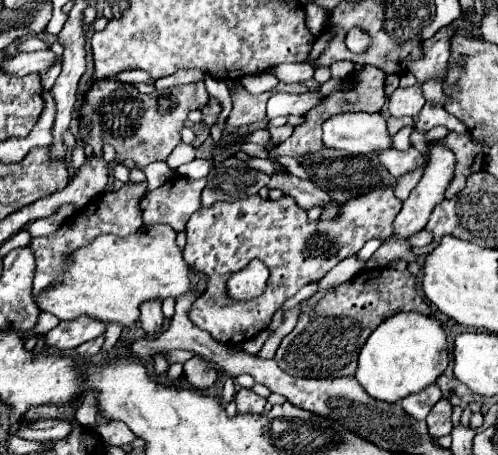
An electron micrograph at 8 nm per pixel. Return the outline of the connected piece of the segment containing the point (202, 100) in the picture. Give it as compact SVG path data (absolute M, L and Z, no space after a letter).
M96 80L90 90L84 96L84 106L80 108L80 120L88 122L88 132L86 126L80 124L80 138L84 146L90 146L92 152L96 156L102 156L102 146L110 144L116 150L116 160L118 162L126 162L132 160L136 164L136 168L144 168L150 162L156 160L166 160L170 156L170 152L180 144L180 132L186 126L186 118L188 112L192 110L202 110L208 102L208 94L204 90L204 82L192 82L186 86L176 86L176 88L166 88L160 92L152 92L152 94L142 94L138 92L138 88L134 84L124 84L120 80Z

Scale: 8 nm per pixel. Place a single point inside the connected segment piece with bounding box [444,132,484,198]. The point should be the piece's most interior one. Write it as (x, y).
(469, 155)

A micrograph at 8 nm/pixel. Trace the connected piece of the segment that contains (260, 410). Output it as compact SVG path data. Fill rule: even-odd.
M238 390L238 394L234 396L234 402L238 406L238 412L240 414L250 414L250 412L256 412L256 414L264 414L268 412L272 406L266 402L266 398L254 394L252 390Z

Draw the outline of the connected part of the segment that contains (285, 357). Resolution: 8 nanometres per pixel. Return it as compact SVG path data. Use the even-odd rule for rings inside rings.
M374 268L362 270L354 280L340 284L334 292L326 294L312 314L302 314L296 328L282 338L276 350L276 364L300 378L328 378L328 376L354 376L358 366L358 354L372 334L372 330L396 312L420 312L430 314L430 306L418 294L416 278L404 270Z

